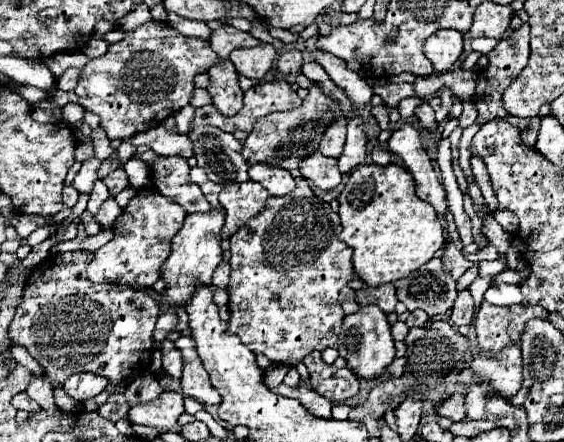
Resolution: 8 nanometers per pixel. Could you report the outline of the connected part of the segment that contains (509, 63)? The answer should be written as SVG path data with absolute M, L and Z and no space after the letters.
M523 23L519 29L511 31L511 35L499 39L495 49L489 51L487 57L489 57L489 65L487 65L487 69L483 69L479 73L475 99L473 99L477 103L477 109L479 109L479 119L477 119L479 123L487 123L495 117L507 117L507 111L503 109L503 103L501 103L501 95L509 87L509 83L527 65L527 59L529 59L529 23Z

